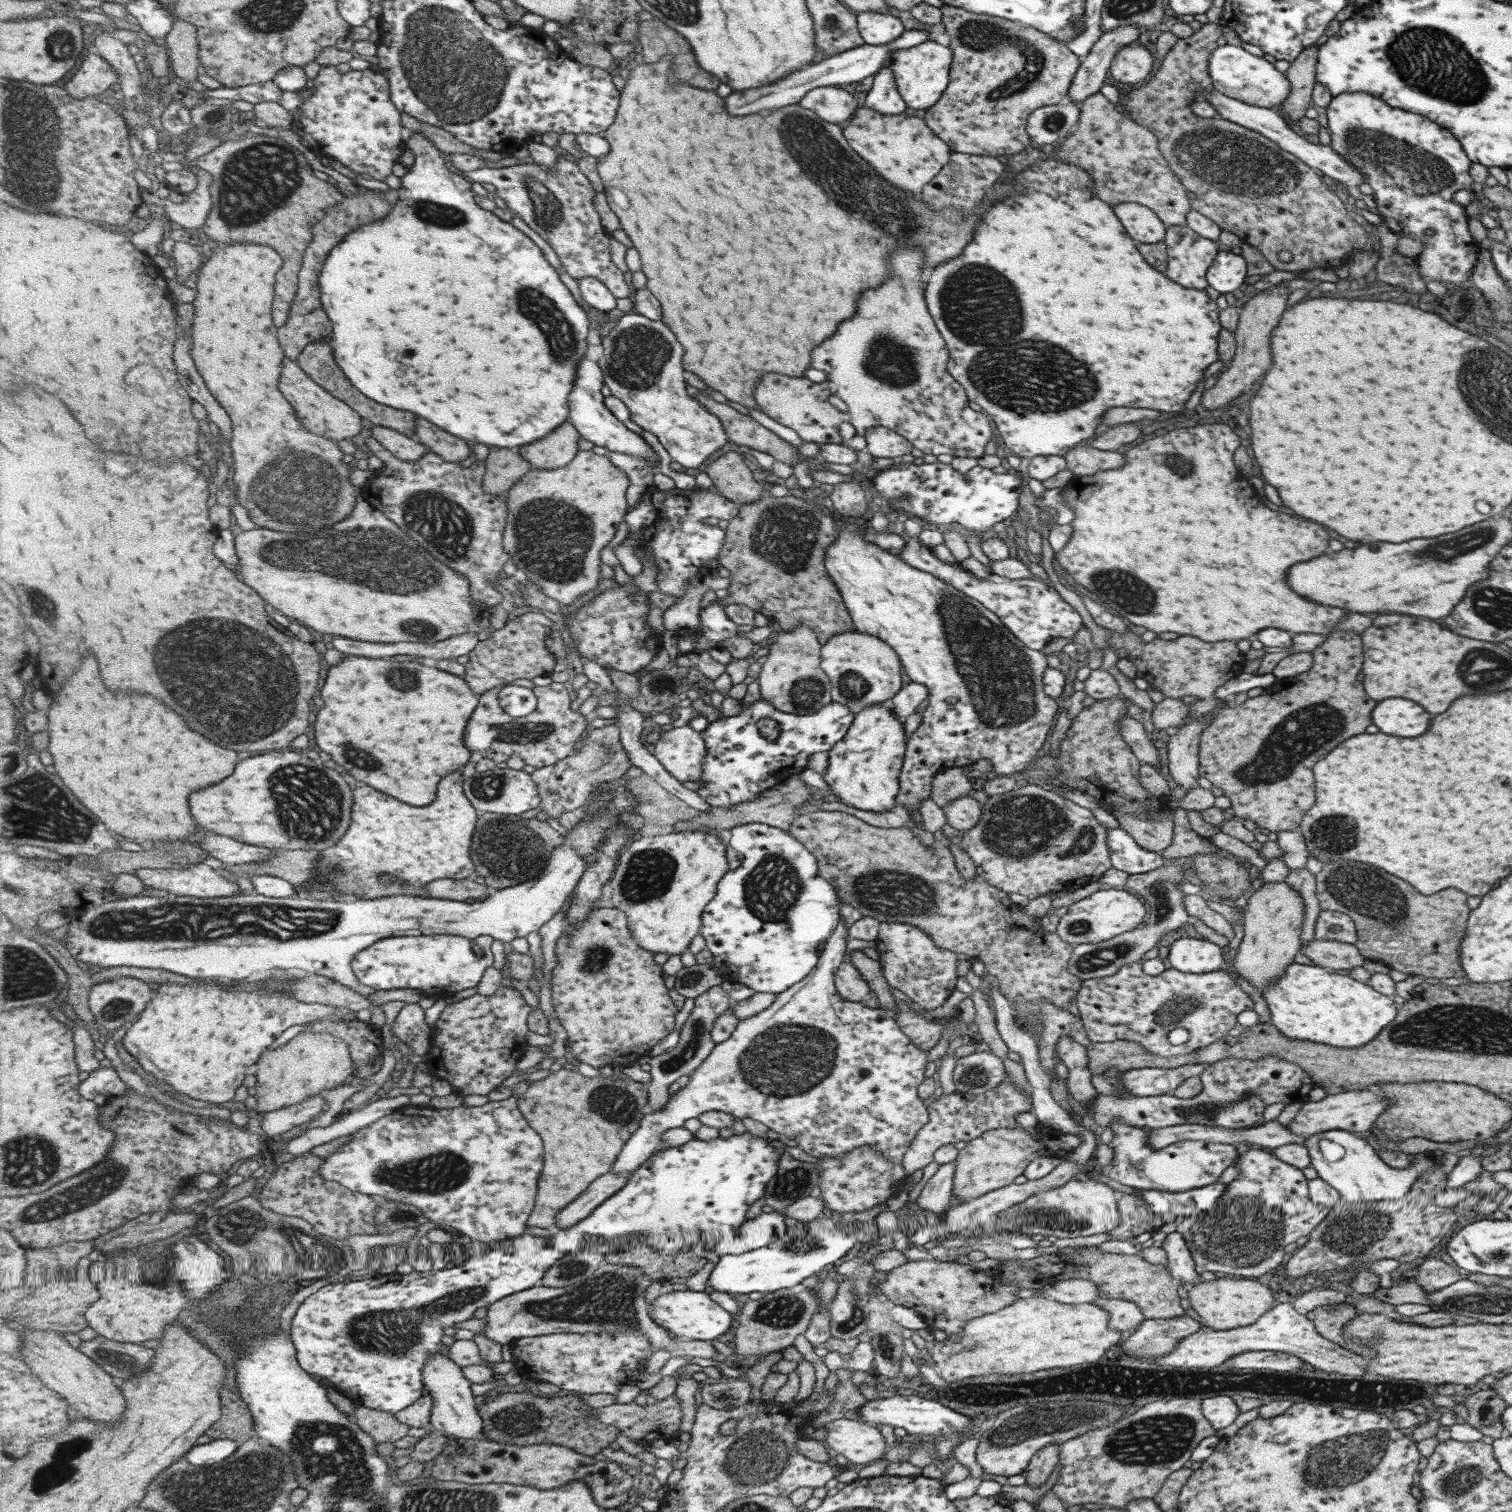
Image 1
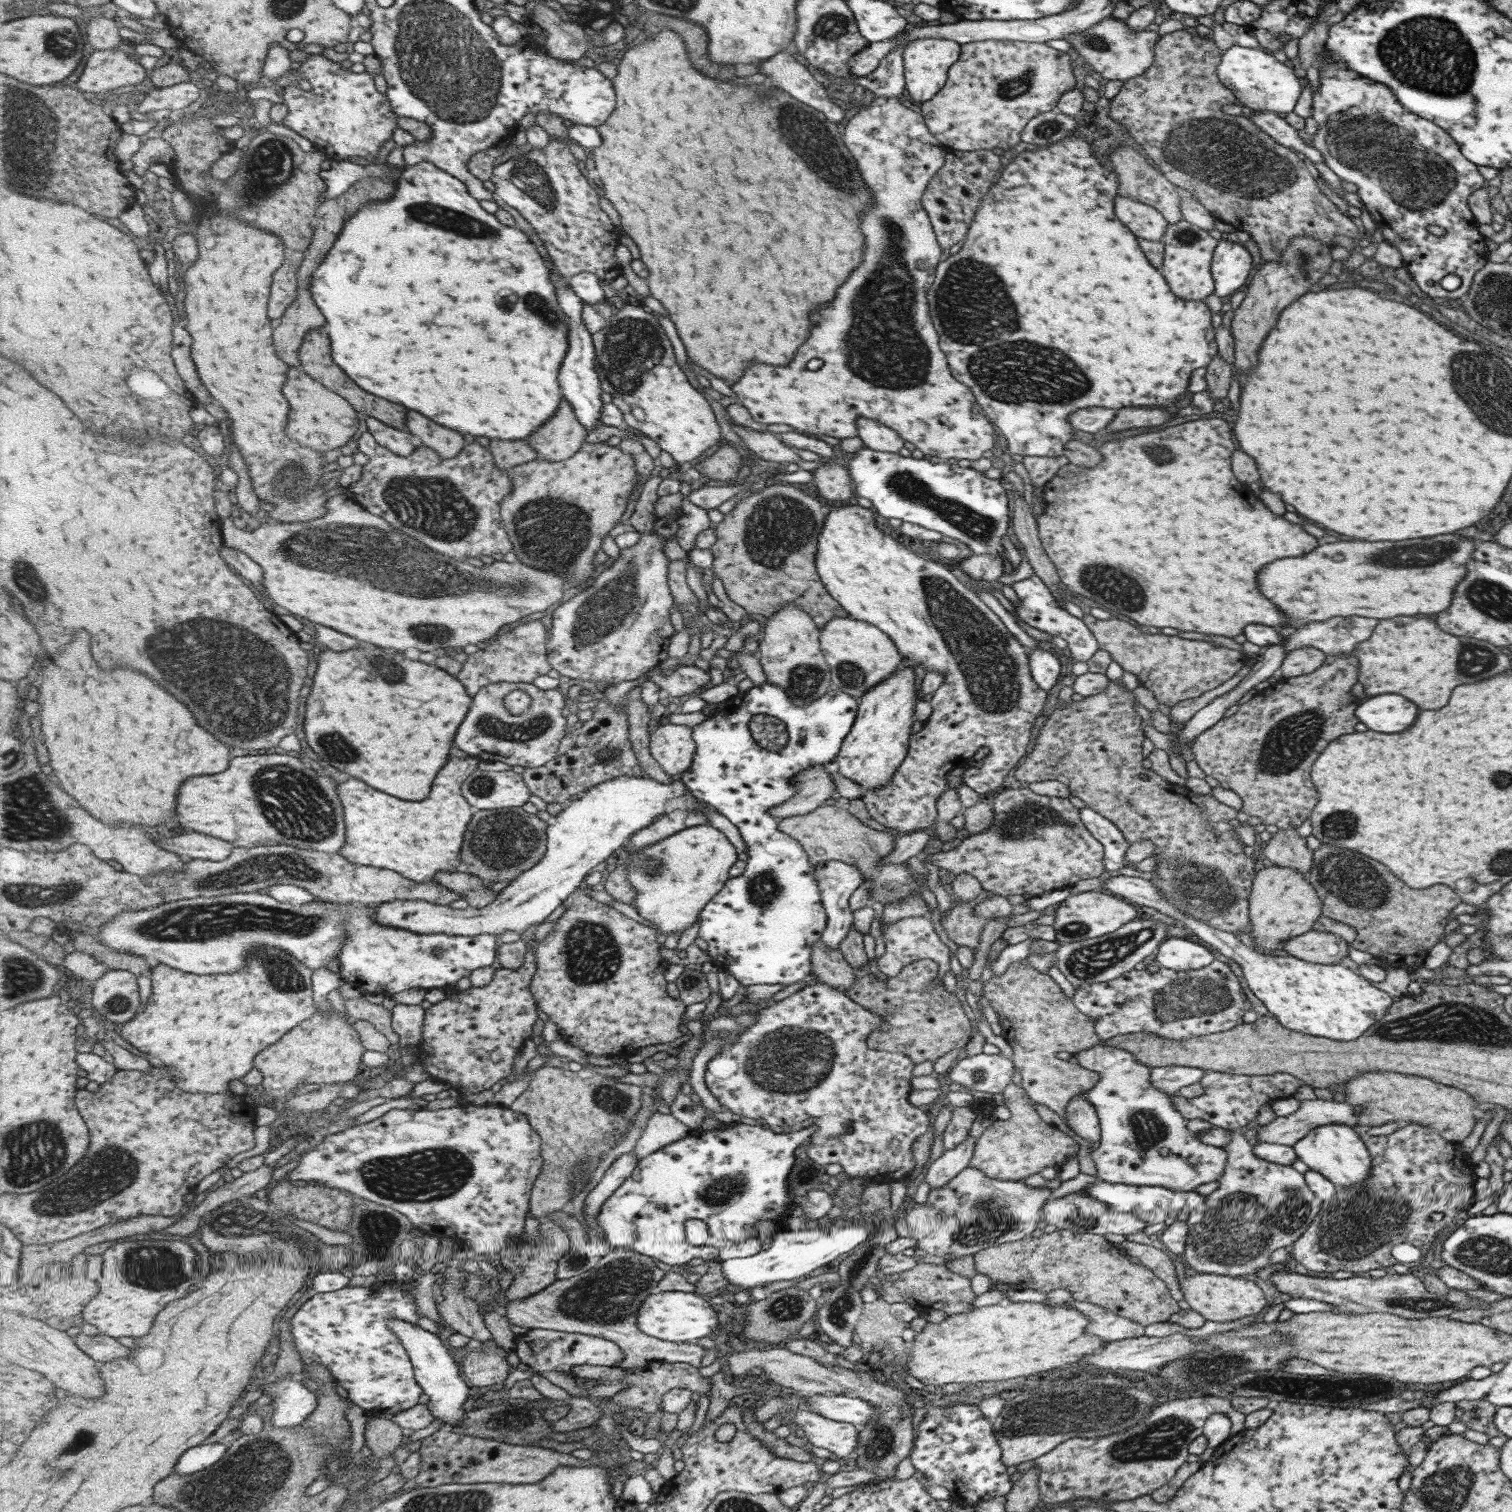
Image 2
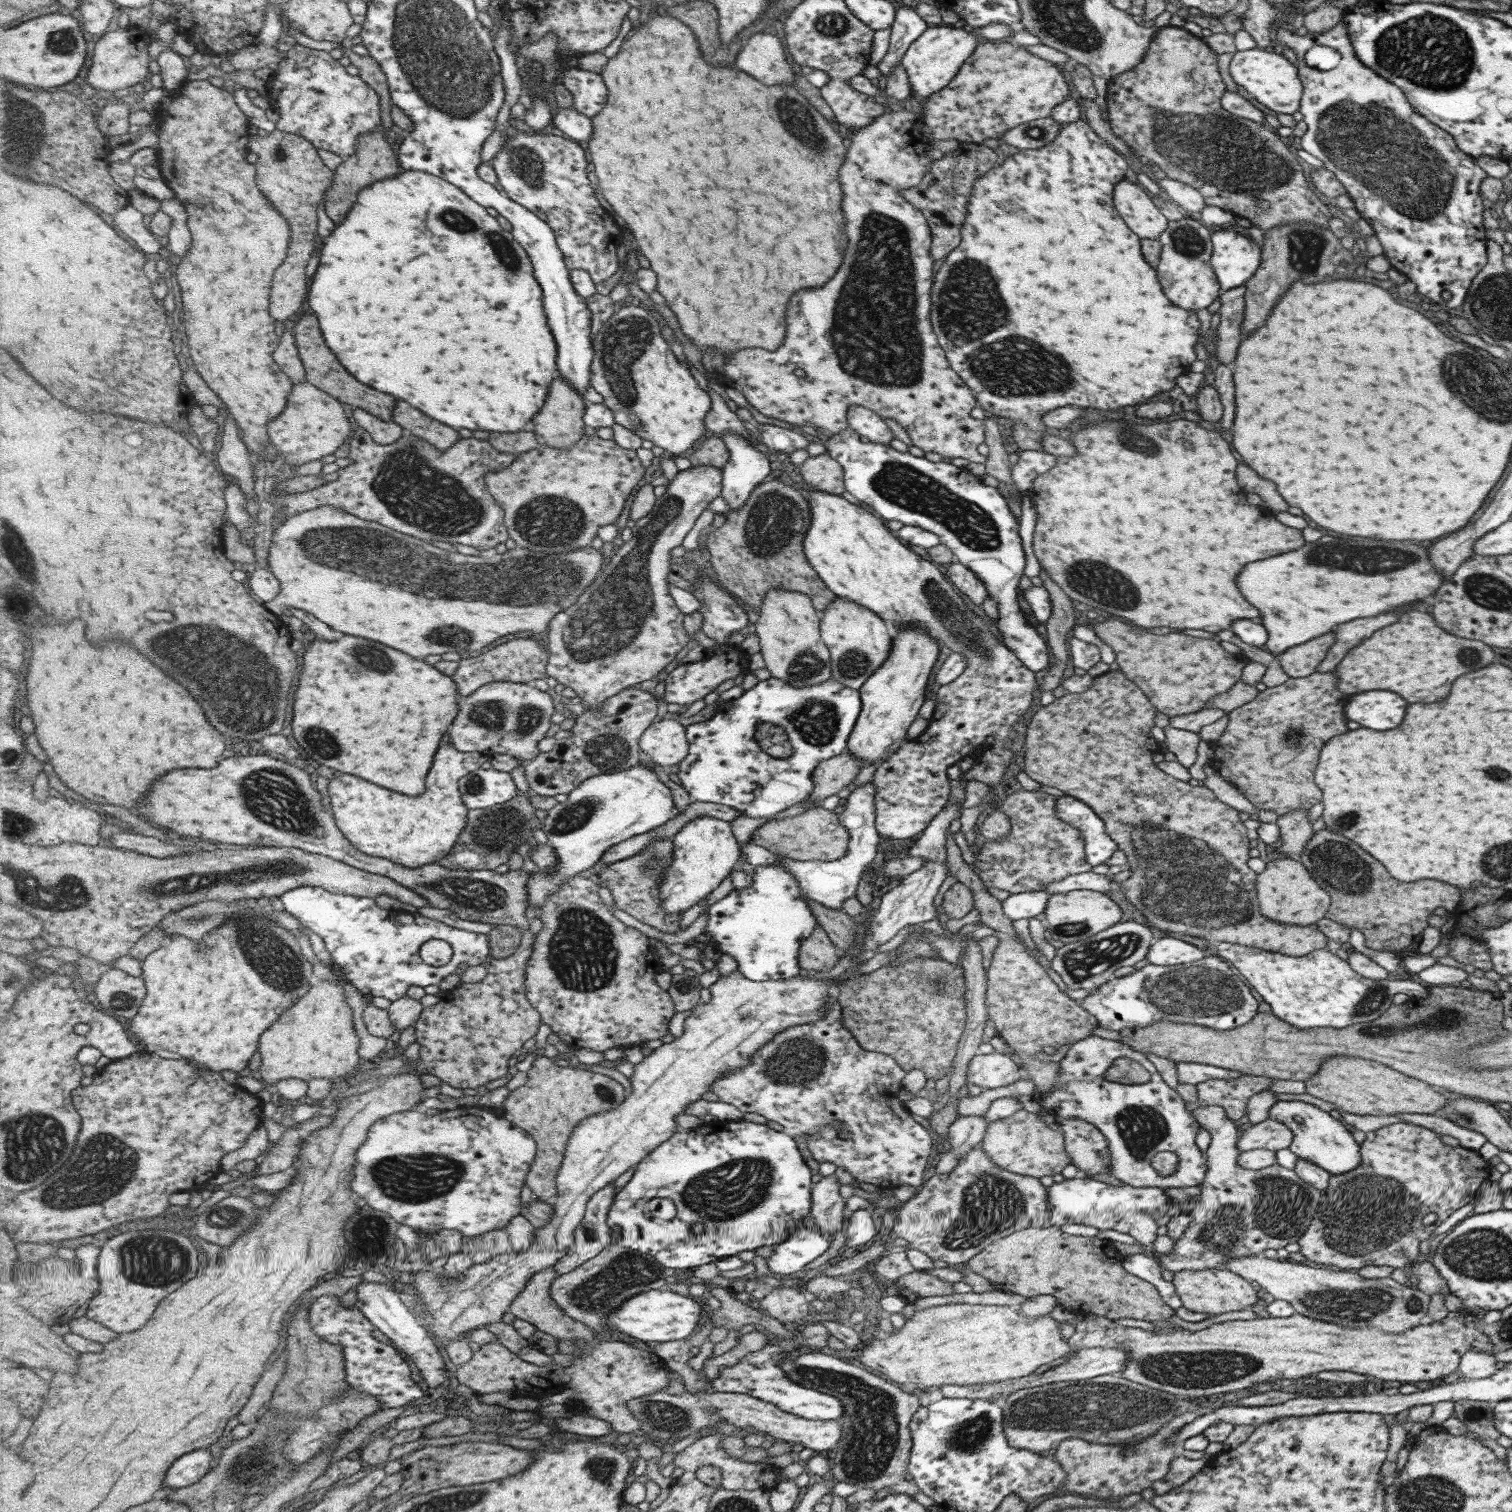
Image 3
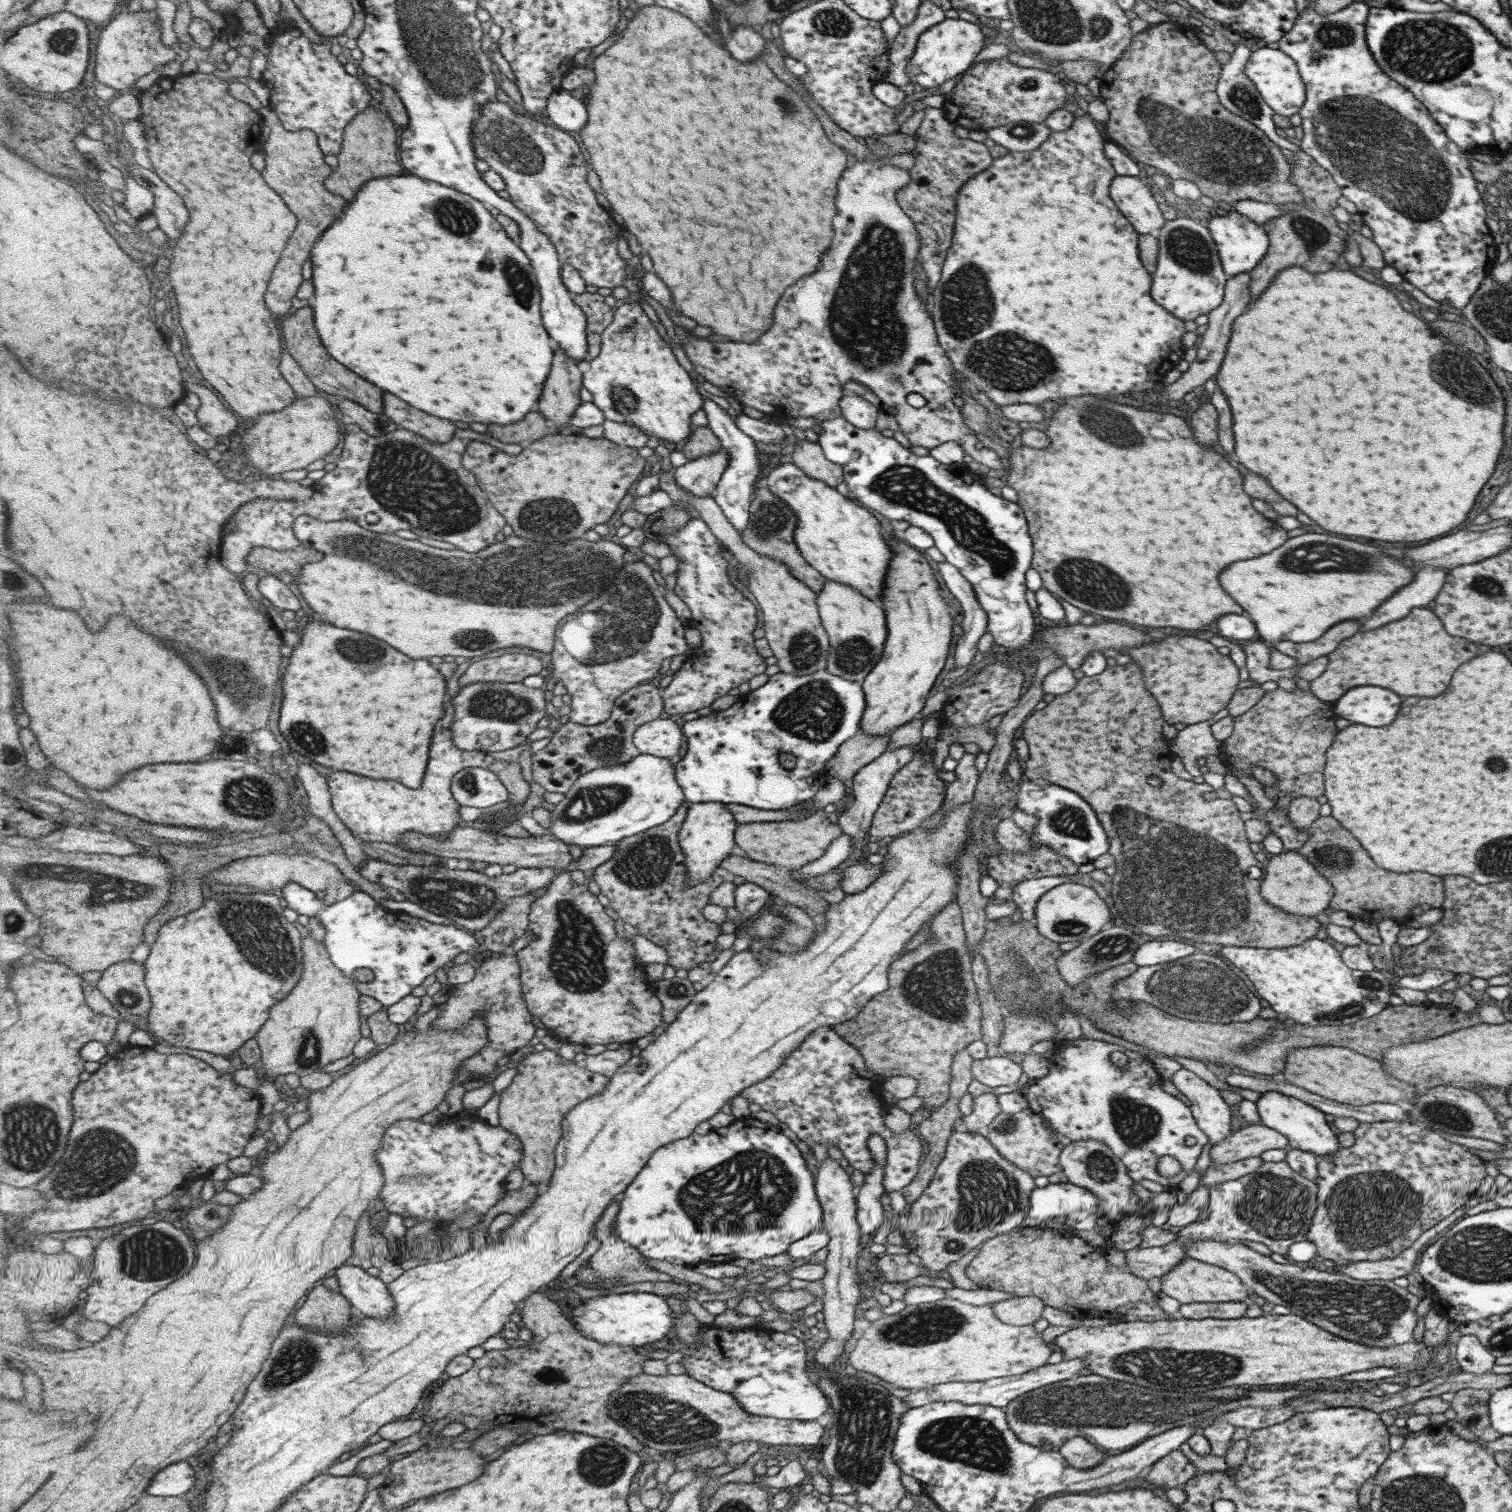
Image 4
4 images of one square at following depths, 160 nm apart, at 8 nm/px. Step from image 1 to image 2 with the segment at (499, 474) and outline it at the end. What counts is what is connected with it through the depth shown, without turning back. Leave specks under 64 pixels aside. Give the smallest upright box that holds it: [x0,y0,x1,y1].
[490,440,539,470]

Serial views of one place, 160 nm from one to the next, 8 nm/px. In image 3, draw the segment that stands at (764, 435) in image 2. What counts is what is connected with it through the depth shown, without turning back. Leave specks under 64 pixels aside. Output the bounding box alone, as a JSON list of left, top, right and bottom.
[706,388,751,442]

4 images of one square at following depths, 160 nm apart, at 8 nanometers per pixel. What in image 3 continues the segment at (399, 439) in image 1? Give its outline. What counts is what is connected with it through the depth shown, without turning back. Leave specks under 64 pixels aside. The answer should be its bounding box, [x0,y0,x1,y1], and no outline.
[353,408,408,444]

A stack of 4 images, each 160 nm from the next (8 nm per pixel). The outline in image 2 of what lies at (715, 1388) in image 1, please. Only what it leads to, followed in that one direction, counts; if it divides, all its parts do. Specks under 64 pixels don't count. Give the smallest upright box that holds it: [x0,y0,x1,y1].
[605,1362,711,1418]

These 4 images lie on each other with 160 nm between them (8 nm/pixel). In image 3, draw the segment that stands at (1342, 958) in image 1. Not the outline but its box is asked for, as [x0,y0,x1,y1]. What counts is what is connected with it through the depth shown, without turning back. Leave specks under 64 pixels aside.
[1023,670,1326,956]

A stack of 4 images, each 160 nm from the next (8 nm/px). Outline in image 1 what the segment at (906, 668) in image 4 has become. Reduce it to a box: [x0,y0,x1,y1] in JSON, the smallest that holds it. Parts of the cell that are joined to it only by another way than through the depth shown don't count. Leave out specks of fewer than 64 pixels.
[823,703,906,812]

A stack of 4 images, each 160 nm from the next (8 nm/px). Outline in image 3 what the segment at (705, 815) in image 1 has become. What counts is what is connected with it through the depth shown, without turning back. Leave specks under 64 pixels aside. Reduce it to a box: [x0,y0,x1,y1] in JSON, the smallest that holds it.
[807,750,864,804]

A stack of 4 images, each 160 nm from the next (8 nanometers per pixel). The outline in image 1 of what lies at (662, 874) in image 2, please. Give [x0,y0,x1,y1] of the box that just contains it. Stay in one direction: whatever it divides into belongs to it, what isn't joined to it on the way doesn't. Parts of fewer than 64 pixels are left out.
[601,831,730,954]

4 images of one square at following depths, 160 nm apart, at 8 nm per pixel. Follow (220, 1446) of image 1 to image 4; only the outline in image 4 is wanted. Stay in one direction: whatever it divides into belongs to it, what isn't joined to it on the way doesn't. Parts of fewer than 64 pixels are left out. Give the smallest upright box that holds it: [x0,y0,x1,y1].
[147,1459,195,1496]

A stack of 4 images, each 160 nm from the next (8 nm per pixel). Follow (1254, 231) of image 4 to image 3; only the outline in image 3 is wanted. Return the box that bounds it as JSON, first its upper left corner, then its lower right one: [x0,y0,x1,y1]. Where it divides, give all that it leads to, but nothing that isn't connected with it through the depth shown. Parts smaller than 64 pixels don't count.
[1210,228,1260,293]

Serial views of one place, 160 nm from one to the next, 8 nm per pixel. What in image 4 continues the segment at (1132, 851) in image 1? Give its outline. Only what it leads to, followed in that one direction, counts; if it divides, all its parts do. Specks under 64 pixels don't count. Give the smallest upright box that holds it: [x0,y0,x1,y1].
[1016,779,1108,864]

